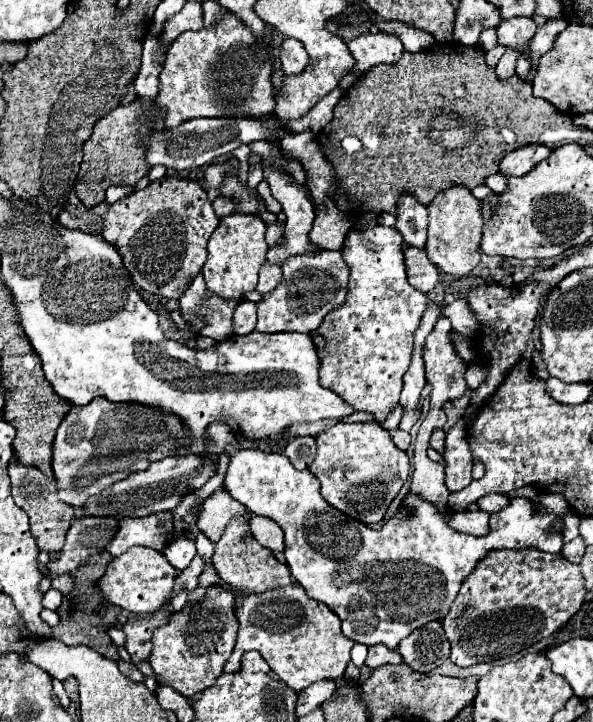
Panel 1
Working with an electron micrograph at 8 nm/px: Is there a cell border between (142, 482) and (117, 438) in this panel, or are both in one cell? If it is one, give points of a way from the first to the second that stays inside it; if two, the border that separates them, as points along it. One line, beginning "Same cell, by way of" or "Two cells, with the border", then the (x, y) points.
Two cells, with the border (102, 492), (132, 474), (147, 470), (150, 464), (163, 460), (168, 456), (173, 456)

